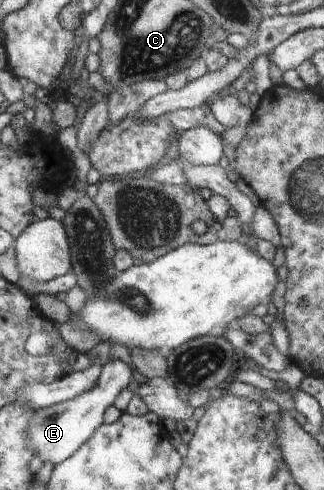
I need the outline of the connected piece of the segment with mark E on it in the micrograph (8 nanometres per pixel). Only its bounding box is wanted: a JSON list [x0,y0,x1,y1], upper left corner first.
[28,359,133,465]

